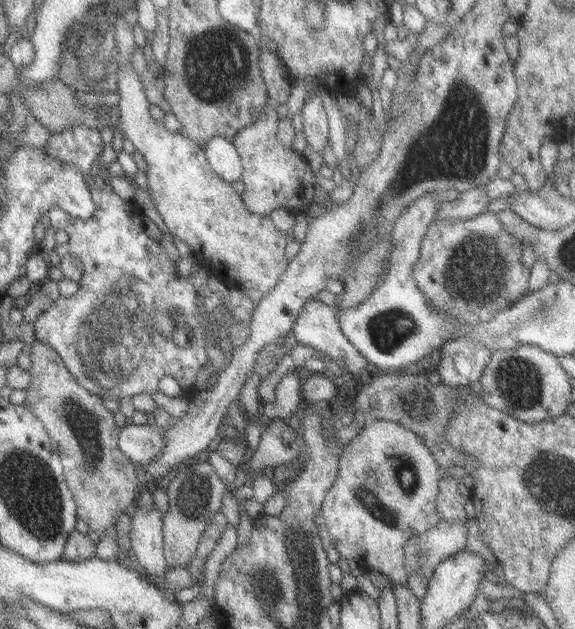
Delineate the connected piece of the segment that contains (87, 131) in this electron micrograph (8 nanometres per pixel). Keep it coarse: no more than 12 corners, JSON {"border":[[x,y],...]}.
{"border":[[78,125],[53,134],[43,150],[91,171],[103,147],[99,130]]}

